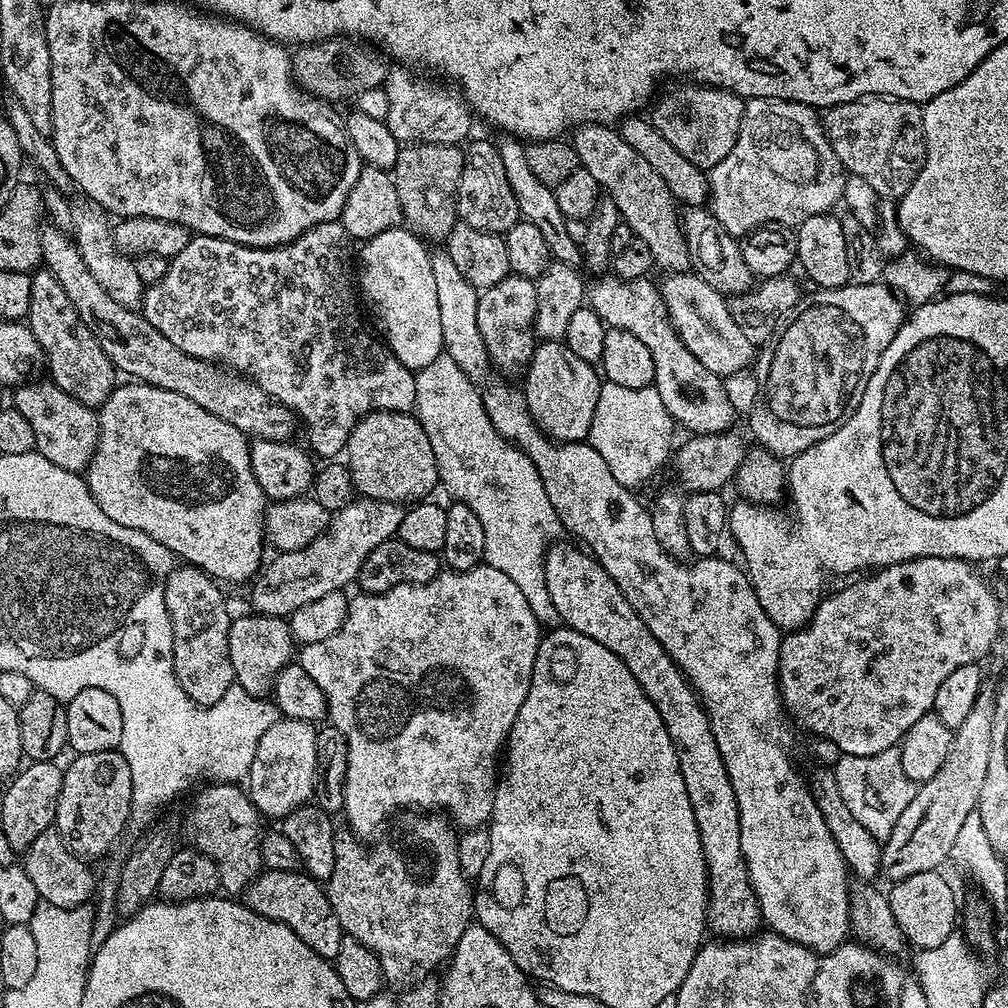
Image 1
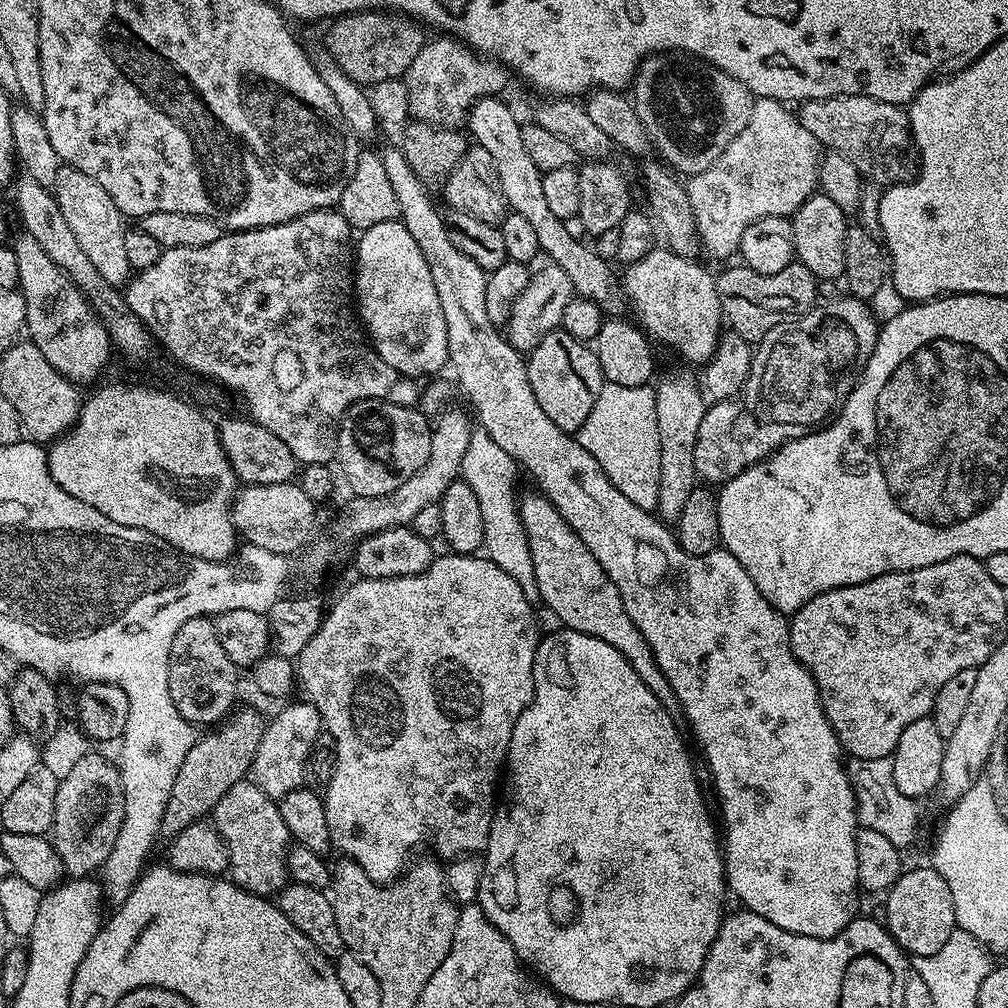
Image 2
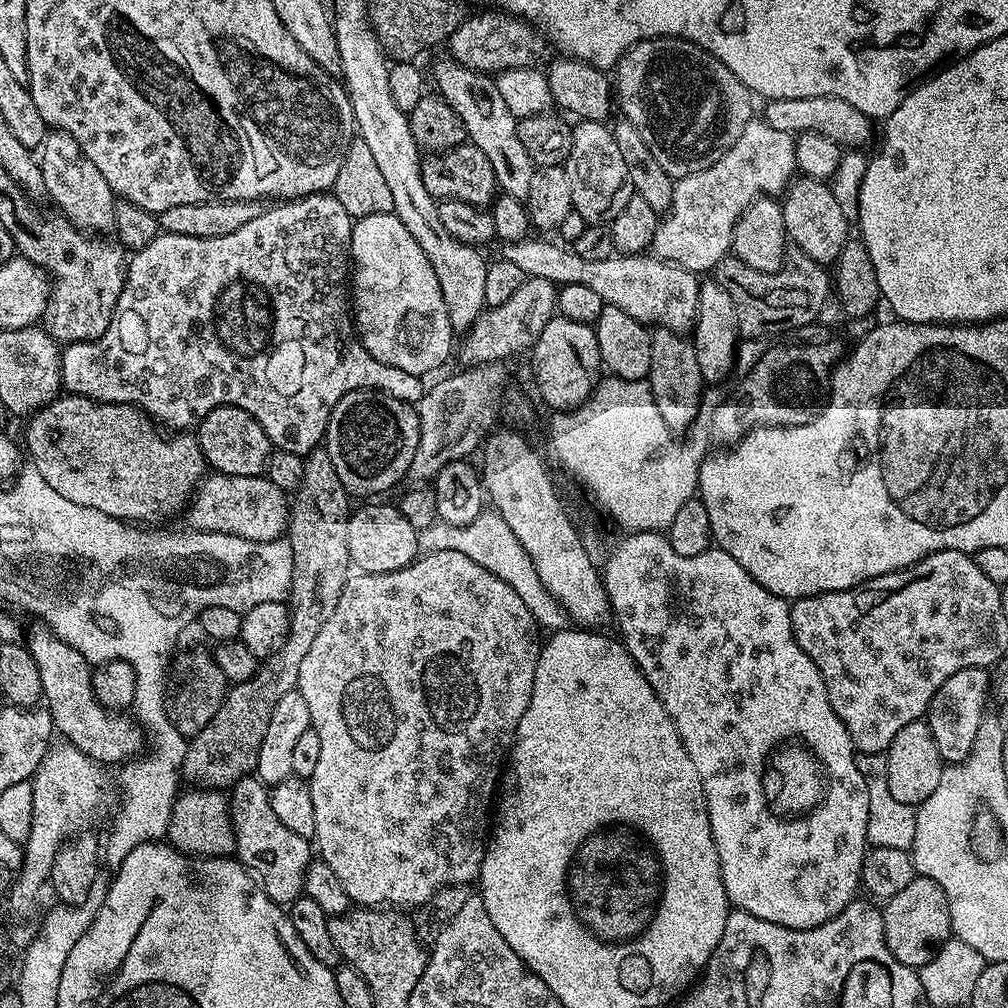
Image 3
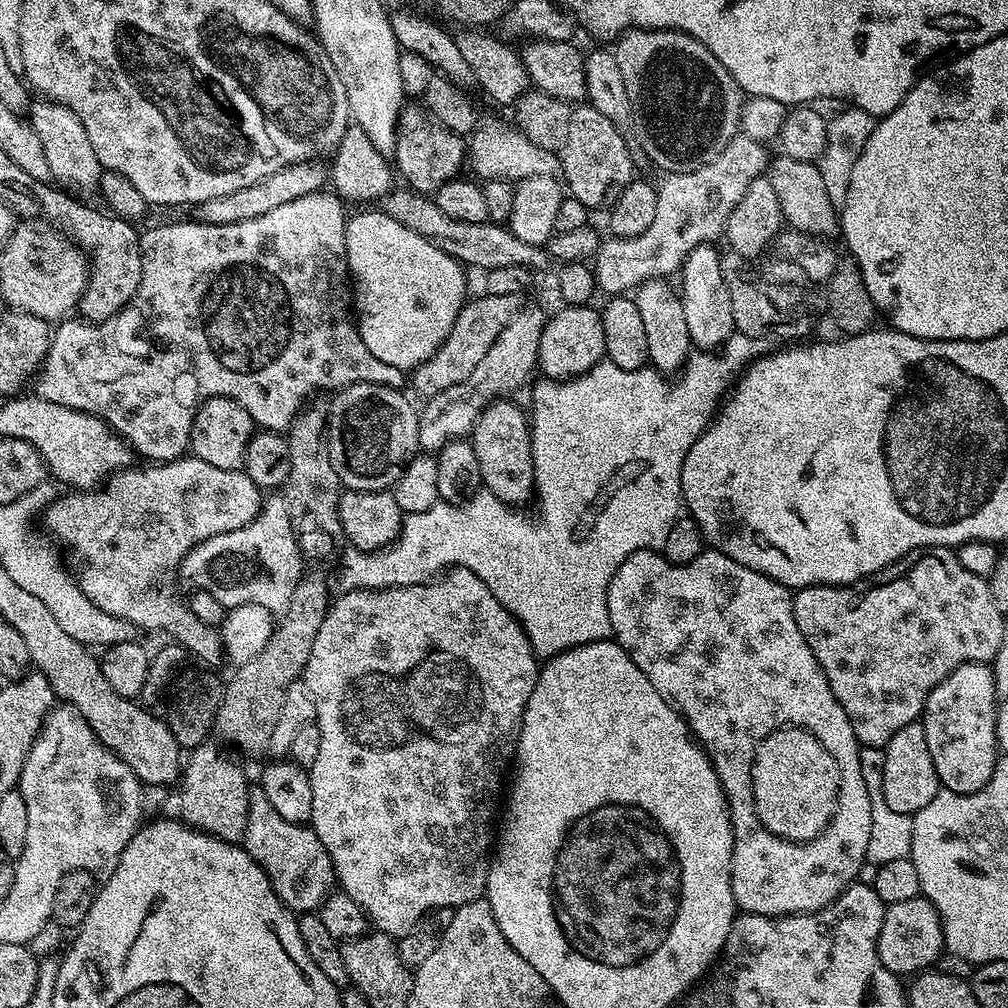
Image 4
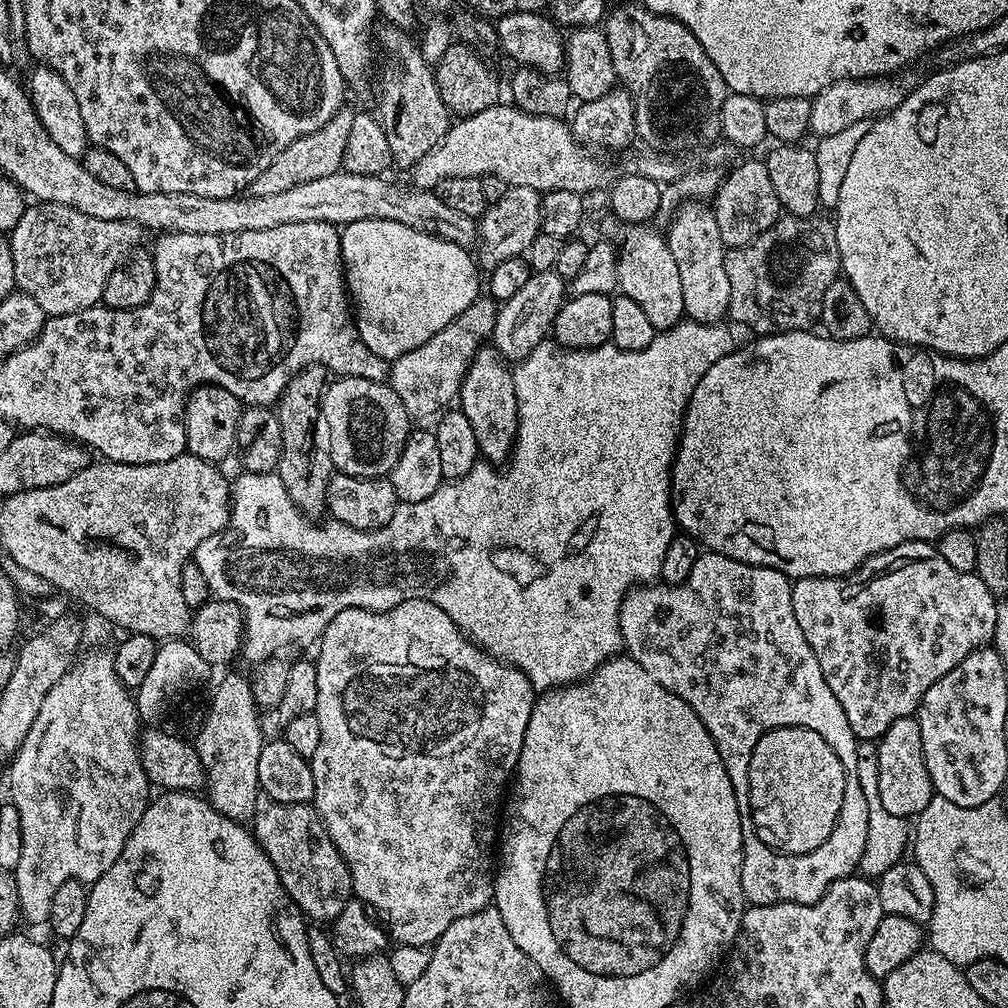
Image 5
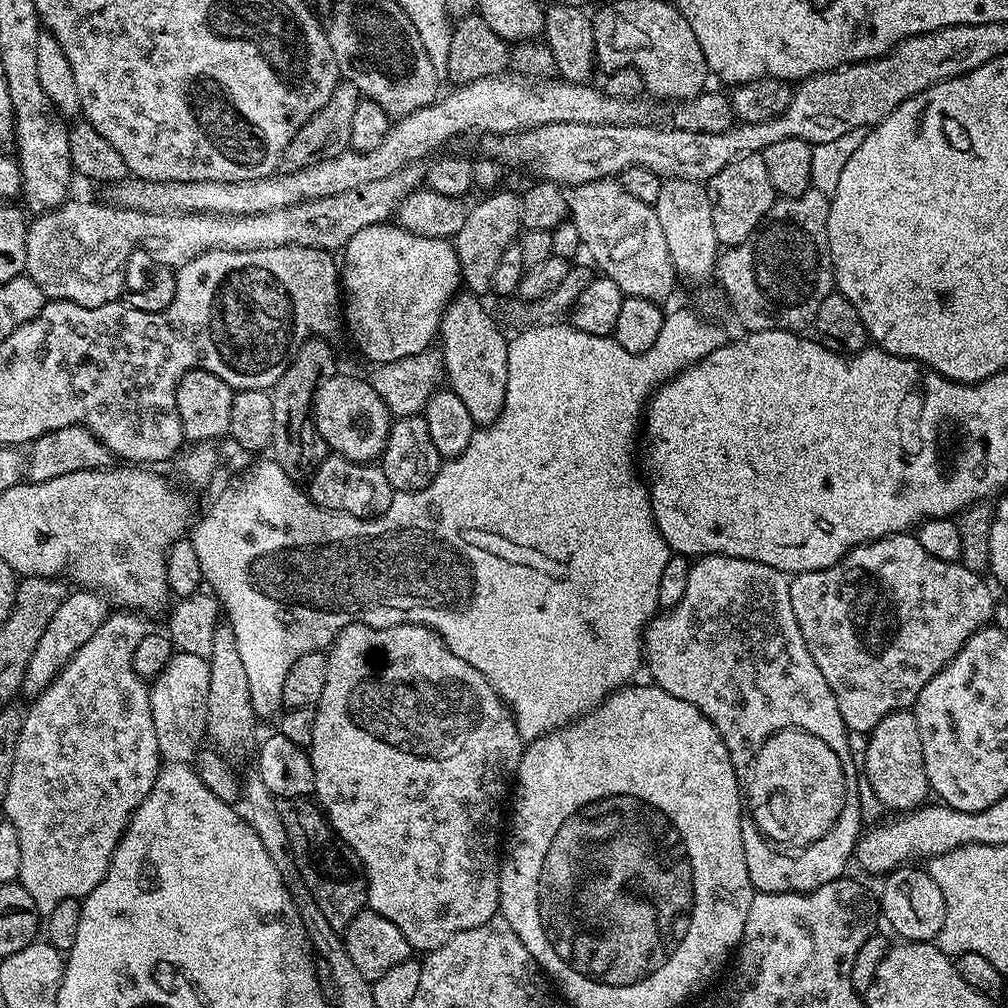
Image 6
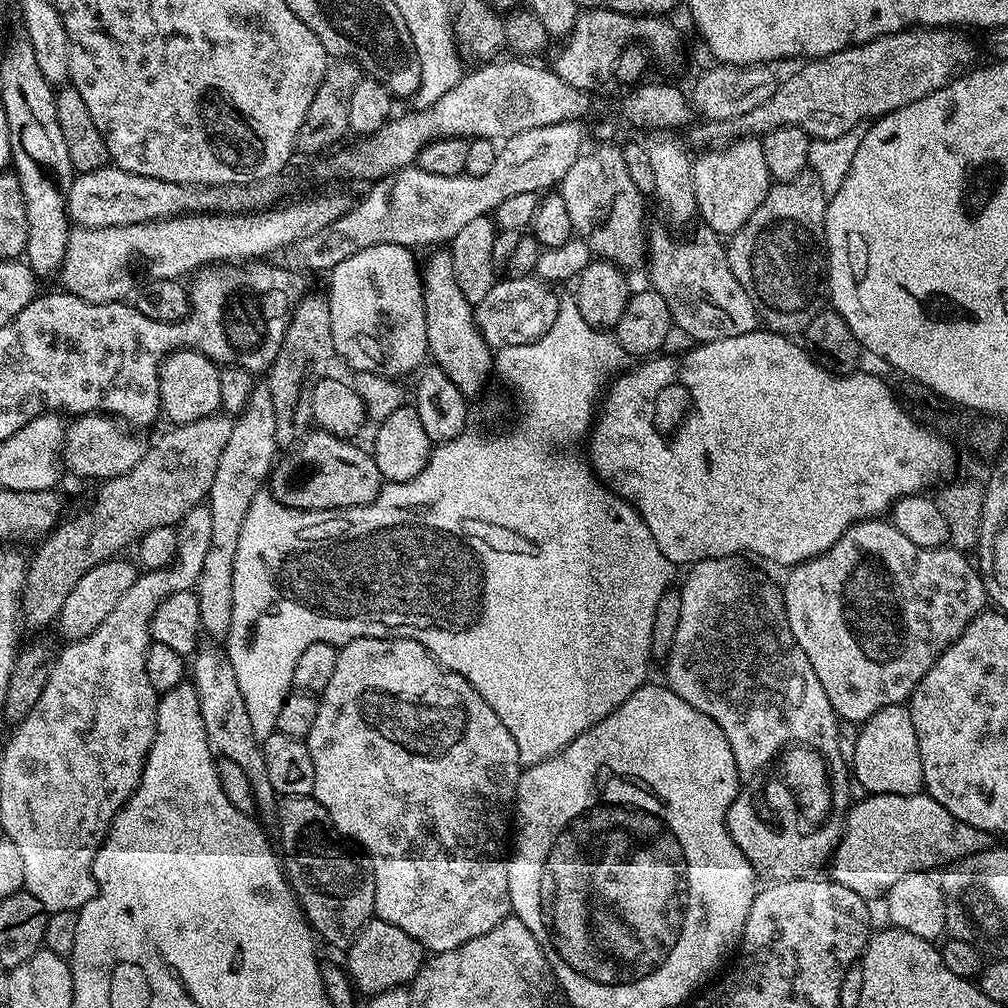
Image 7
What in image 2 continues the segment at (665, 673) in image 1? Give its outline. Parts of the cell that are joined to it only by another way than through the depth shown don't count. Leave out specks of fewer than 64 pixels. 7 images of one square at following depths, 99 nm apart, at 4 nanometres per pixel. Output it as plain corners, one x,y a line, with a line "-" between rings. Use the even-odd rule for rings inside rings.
532,490
529,496
521,495
518,500
520,521
528,535
530,558
534,562
534,578
540,591
540,600
558,619
564,628
582,634
590,634
594,638
602,638
602,642
614,646
630,666
634,666
634,674
650,686
650,690
660,699
662,706
672,710
677,707
676,695
666,682
666,674
658,666
646,638
630,622
630,614
626,614
626,606
622,606
622,594
618,594
618,586
610,582
606,570
586,550
586,542
570,530
566,518
558,514
558,510
539,491

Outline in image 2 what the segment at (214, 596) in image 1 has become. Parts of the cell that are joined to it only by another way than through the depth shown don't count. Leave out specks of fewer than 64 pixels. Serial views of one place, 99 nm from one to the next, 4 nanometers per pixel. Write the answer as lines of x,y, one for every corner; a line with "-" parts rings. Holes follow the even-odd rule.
195,616
190,618
174,634
174,642
170,646
168,659
168,681
170,682
170,698
174,698
174,706
186,722
193,726
216,726
233,711
232,703
236,700
236,691
240,688
240,676
236,664
230,662
226,650
222,650
222,642
218,642
216,625
209,617

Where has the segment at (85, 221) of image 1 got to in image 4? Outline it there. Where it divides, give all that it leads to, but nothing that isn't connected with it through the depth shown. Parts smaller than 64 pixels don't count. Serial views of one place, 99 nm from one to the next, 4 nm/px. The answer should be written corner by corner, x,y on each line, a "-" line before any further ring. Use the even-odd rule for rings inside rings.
47,98
33,99
30,104
31,112
30,123
38,134
38,142
42,142
42,150
46,150
46,164
51,179
68,190
95,189
100,183
102,169
98,162
98,154
94,154
94,146
90,146
86,126
82,126
78,114

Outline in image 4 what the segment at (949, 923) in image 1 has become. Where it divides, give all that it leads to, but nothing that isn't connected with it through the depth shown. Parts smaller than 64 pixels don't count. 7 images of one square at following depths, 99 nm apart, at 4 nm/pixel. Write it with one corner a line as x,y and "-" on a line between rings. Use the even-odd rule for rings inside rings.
923,894
914,898
906,898
906,902
898,902
885,907
882,930
878,938
878,954
882,958
882,966
897,974
912,972
919,974
931,969
945,951
944,927
940,921
938,910

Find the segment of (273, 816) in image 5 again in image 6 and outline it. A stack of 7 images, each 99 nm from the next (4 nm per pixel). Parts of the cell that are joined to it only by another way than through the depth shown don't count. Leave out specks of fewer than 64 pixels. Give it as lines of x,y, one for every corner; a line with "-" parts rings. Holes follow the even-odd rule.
311,799
280,800
279,805
282,822
286,822
286,830
292,839
292,853
296,865
310,894
314,894
314,902
318,902
322,914
326,914
326,922
330,922
330,926
338,930
347,928
348,923
366,907
368,902
368,879
364,876
364,867
360,864
360,859
356,857
354,850
332,831
323,811

